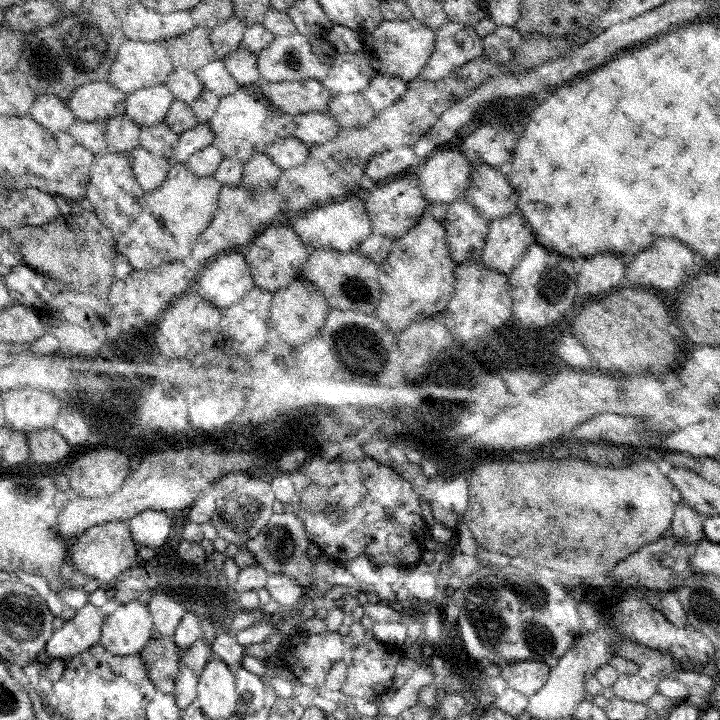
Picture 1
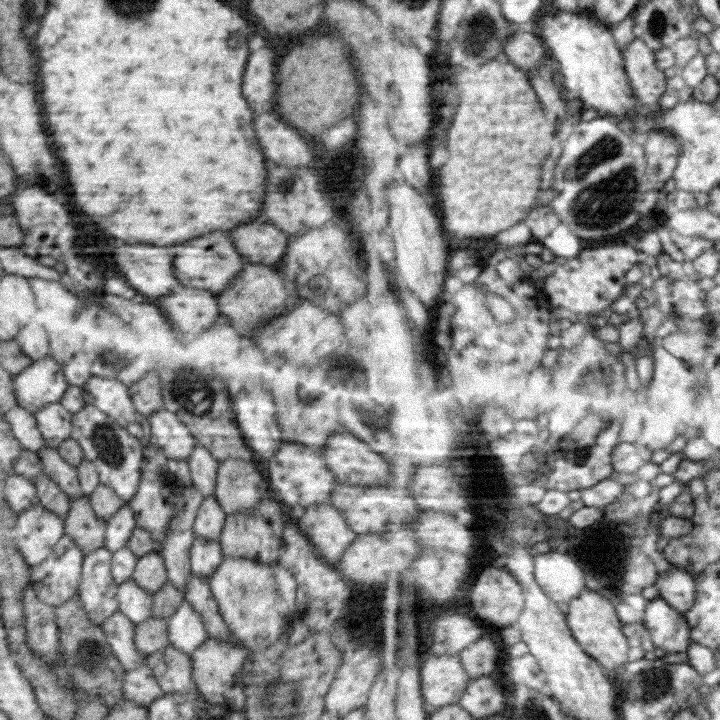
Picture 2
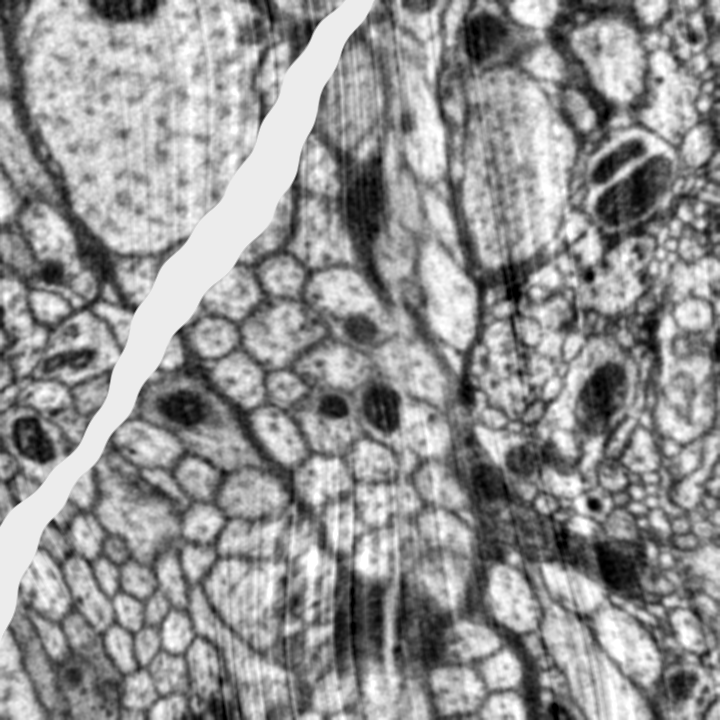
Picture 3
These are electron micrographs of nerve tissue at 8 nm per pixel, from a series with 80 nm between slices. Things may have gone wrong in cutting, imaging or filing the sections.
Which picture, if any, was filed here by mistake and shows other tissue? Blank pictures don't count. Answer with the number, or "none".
none

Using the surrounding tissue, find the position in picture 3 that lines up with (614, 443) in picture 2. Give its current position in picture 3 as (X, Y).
(598, 458)

